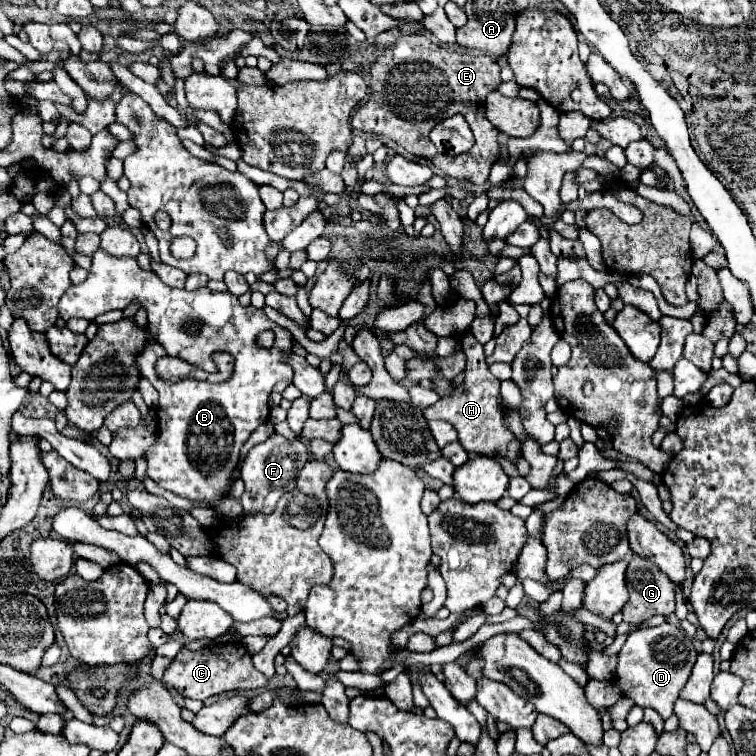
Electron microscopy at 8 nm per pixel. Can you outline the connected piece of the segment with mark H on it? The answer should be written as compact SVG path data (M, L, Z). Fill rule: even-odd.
M466 332L462 338L462 350L468 358L464 382L454 390L452 396L440 398L434 406L426 408L424 416L426 416L426 420L448 420L448 422L452 422L458 430L460 444L468 452L478 452L478 454L486 454L486 456L500 454L500 456L508 458L510 462L514 462L520 456L520 442L502 424L504 422L504 410L500 408L500 400L498 400L500 380L490 374L482 344L476 342L476 338L472 338L470 332Z

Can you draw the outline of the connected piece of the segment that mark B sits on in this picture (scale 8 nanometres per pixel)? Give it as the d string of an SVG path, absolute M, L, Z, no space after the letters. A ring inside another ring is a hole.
M98 250L92 256L92 266L88 270L88 278L82 284L70 286L64 296L58 302L58 314L64 320L70 318L84 318L94 320L94 316L100 316L110 310L124 310L136 302L140 308L148 314L148 342L136 356L138 370L142 378L146 378L160 394L158 398L158 442L148 450L148 470L146 474L160 484L162 488L198 502L210 502L218 504L224 498L224 490L230 484L230 474L238 464L240 448L250 438L250 434L268 420L270 406L268 396L276 382L280 380L292 380L292 366L288 364L288 354L292 354L294 338L286 328L276 326L262 310L254 306L240 306L238 298L228 292L212 292L210 288L198 288L192 292L186 292L182 288L170 288L166 286L152 270L142 270L136 262L136 258L116 258L104 250ZM264 330L274 330L276 334L276 346L272 348L260 348L256 344L256 336ZM200 350L224 350L234 356L236 368L230 380L222 384L208 384L208 382L196 382L196 380L180 380L180 382L164 382L156 376L156 360L162 356L180 356L180 354L196 354L196 360L200 360Z

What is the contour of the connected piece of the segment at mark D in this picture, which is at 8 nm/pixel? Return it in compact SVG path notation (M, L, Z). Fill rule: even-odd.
M670 622L642 632L632 632L618 652L616 682L620 684L624 696L628 696L634 704L654 708L666 720L672 714L672 706L678 700L680 690L688 682L696 656L692 640L684 634L684 630Z

